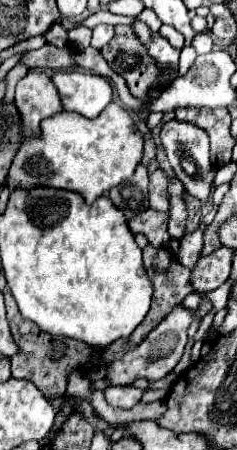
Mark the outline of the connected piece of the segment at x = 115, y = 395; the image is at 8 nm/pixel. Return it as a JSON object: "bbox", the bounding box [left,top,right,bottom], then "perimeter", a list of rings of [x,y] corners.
{"bbox":[105,385,143,409],"perimeter":[[[133,385],[127,387],[107,387],[105,389],[105,399],[111,407],[119,407],[119,409],[131,409],[135,403],[139,403],[139,399],[143,397],[143,389],[137,389]]]}

